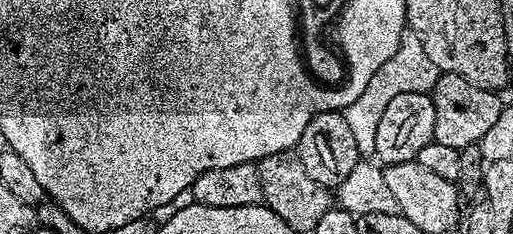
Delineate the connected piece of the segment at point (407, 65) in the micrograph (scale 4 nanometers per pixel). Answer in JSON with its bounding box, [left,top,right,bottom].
[342,38,441,158]

